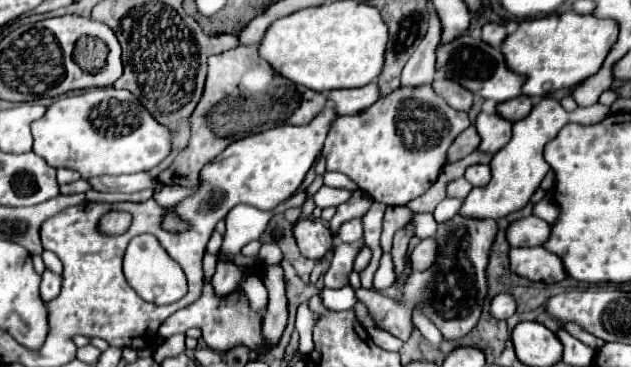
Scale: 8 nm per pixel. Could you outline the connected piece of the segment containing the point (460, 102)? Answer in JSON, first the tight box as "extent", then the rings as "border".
{"extent":[433,77,473,111],"border":[[[437,77],[433,81],[433,89],[437,95],[441,95],[453,109],[469,111],[473,105],[473,93],[463,89],[461,85],[455,85],[455,81],[447,81],[447,77]]]}

